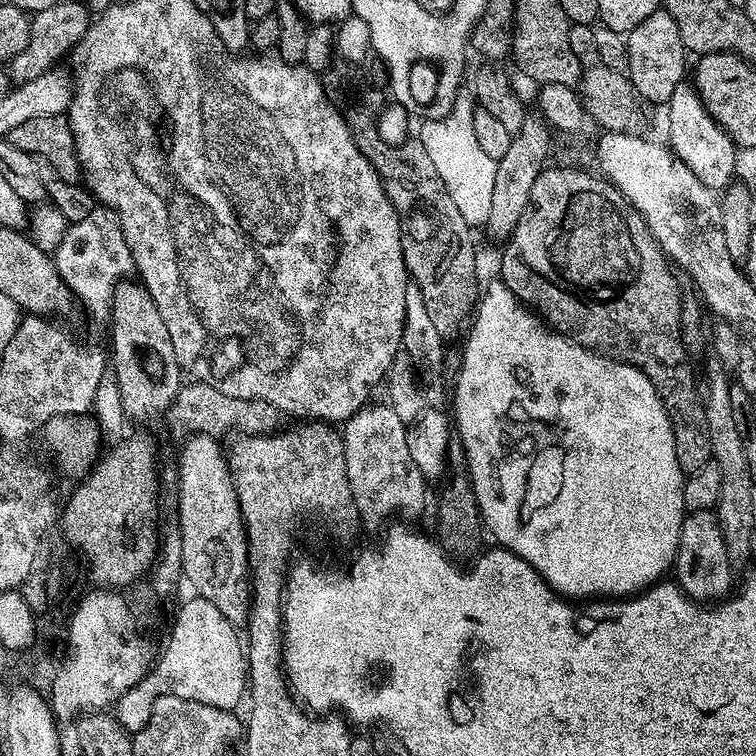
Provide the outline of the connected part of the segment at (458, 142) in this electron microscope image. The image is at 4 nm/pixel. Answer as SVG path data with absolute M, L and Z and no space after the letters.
M462 90L457 94L450 114L437 120L424 120L418 132L418 139L422 146L426 146L426 154L430 154L434 162L434 170L438 170L442 182L446 182L446 190L450 190L450 198L454 198L454 206L462 210L462 218L469 222L487 221L496 173L496 160L483 152L482 145L474 134L477 107L475 95L471 91Z

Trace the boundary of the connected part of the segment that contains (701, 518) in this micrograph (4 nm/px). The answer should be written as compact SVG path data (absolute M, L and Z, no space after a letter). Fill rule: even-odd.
M698 510L685 515L676 551L675 572L675 583L679 584L681 590L693 598L724 598L733 591L734 569L726 554L726 538L722 534L720 520L716 517L715 511Z

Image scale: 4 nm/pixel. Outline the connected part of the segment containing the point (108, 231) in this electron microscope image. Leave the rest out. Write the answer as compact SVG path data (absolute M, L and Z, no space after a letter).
M97 206L90 218L68 224L55 249L56 269L64 280L64 286L73 297L76 296L88 307L88 312L98 319L107 321L112 315L112 296L117 287L112 285L112 244L120 248L120 218L114 209Z

